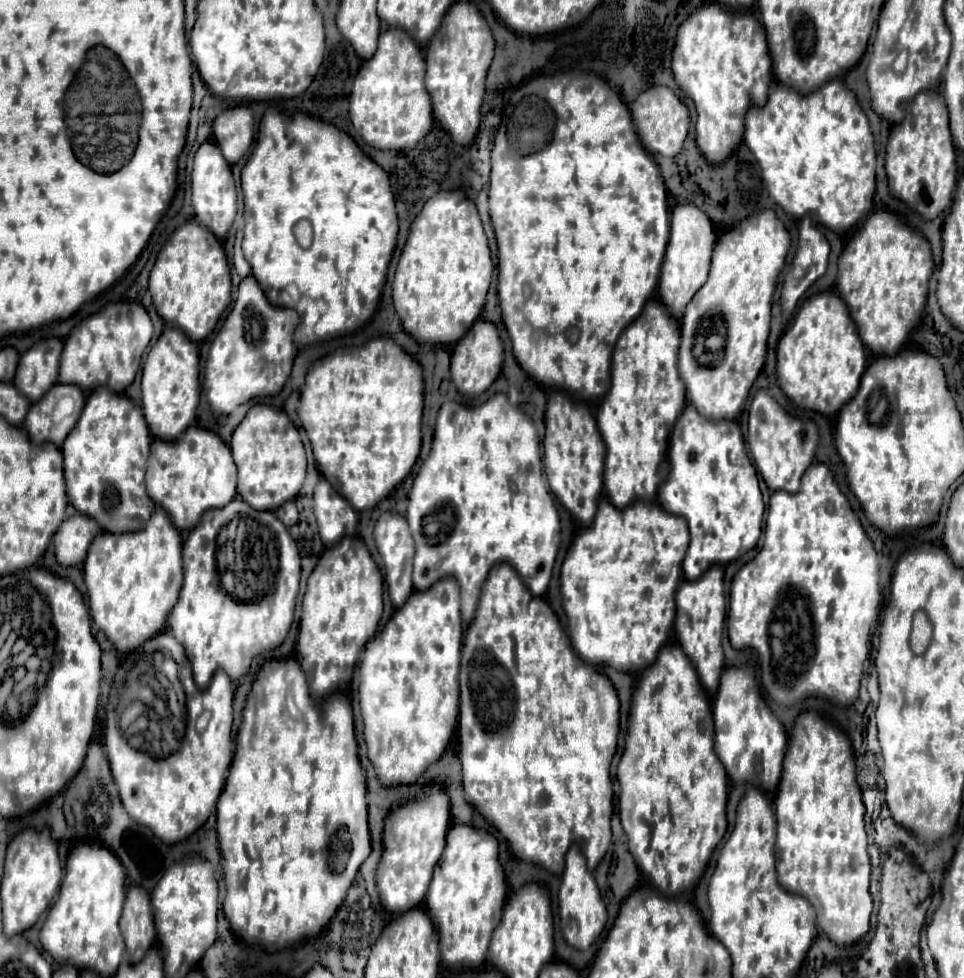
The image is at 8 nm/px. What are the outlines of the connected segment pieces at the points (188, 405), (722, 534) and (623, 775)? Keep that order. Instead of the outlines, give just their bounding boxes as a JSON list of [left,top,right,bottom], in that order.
[[141,327,199,441],[657,405,765,581],[617,643,729,897]]

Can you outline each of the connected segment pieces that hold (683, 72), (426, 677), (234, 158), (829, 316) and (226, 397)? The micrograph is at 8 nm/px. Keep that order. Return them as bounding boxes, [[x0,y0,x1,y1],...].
[[673,5,773,165],[359,577,463,787],[213,107,253,165],[777,293,865,415],[203,277,299,415]]

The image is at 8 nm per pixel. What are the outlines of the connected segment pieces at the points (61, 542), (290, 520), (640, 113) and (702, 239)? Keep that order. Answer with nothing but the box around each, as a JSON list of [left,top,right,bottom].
[[53,513,101,567],[275,501,299,527],[631,87,689,157],[659,205,717,319]]

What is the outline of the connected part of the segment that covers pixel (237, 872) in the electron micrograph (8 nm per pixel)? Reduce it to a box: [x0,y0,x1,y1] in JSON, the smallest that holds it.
[217,659,371,951]

